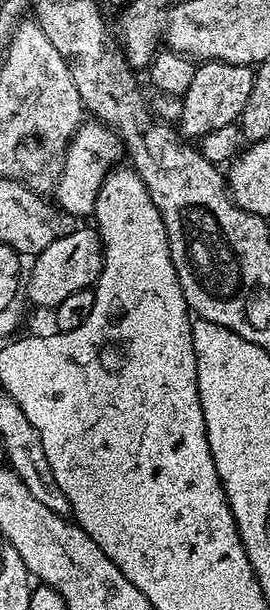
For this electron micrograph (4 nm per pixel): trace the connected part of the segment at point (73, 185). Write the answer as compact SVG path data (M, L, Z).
M85 120L66 147L61 176L54 190L54 197L57 199L55 202L59 208L76 219L84 215L91 216L107 173L119 164L117 162L124 154L122 139L110 127L99 120Z

